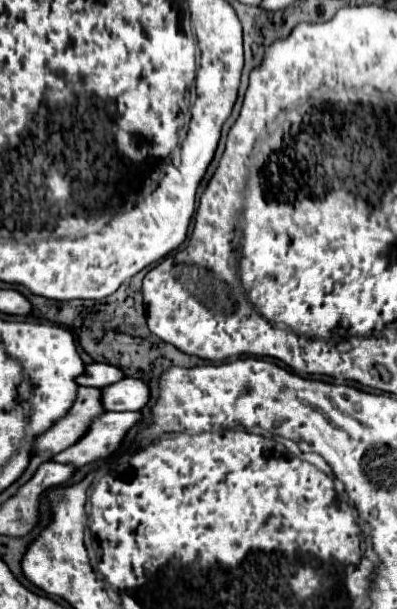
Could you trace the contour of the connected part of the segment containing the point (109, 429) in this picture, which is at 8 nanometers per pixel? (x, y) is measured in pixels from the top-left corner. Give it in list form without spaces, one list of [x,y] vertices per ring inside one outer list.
[[[104,412],[100,418],[96,418],[96,422],[90,426],[88,434],[80,442],[56,454],[54,460],[74,466],[106,460],[120,448],[126,432],[140,420],[140,412]]]

